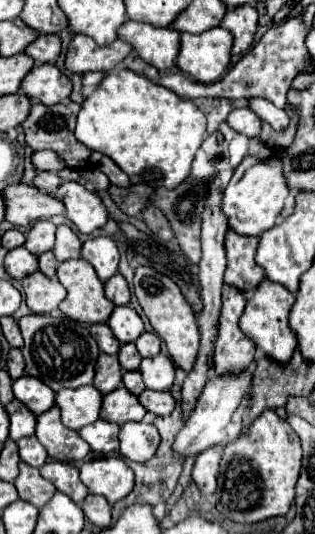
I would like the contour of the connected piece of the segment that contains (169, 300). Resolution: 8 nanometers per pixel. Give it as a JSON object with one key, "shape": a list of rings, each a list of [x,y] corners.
{"shape":[[[137,267],[133,283],[135,283],[135,297],[143,313],[147,315],[149,323],[153,325],[155,333],[159,333],[159,337],[165,341],[173,363],[189,373],[195,365],[199,351],[199,329],[191,305],[185,301],[181,289],[167,275],[157,273],[153,267]]]}

